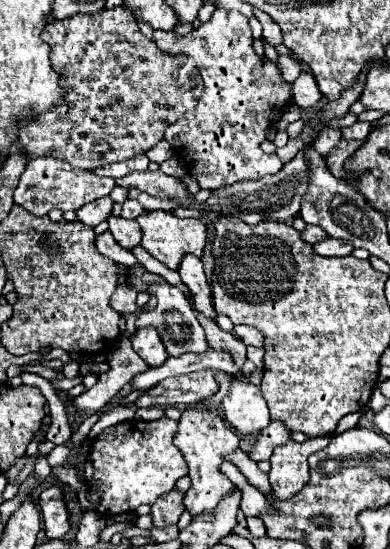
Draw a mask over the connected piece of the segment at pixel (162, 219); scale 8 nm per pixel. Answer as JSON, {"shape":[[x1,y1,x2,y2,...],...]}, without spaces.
{"shape":[[147,210,137,218,141,230,143,230,143,240,141,246,155,256,159,262,163,262,167,268,177,270,179,262,183,258,183,254,195,254,201,258,203,246,205,246,205,224,203,220,195,220,195,218,177,218,173,212,167,210]]}

